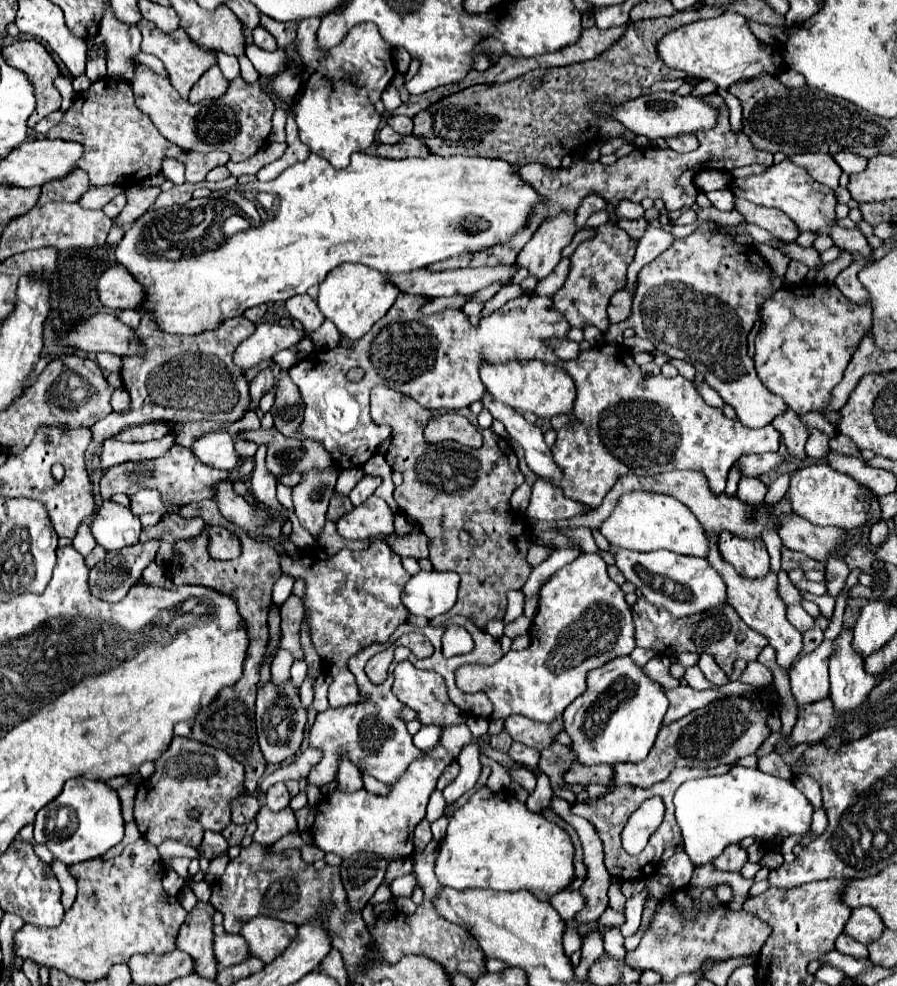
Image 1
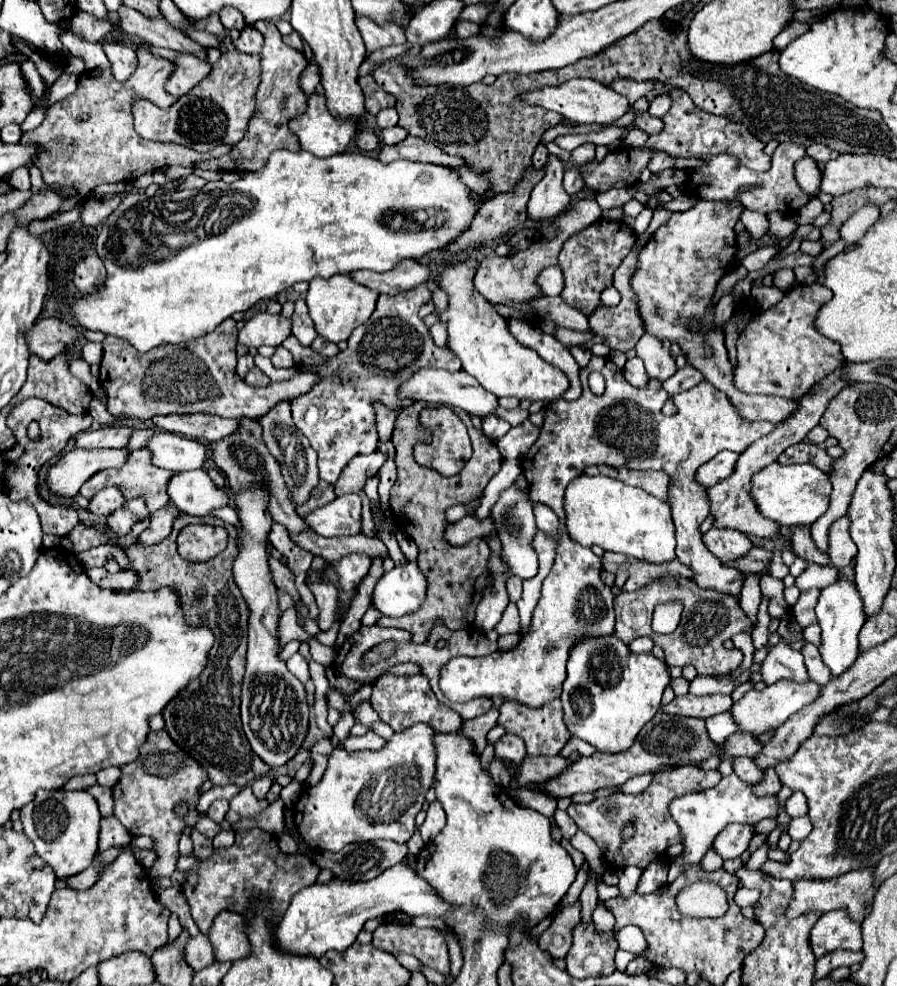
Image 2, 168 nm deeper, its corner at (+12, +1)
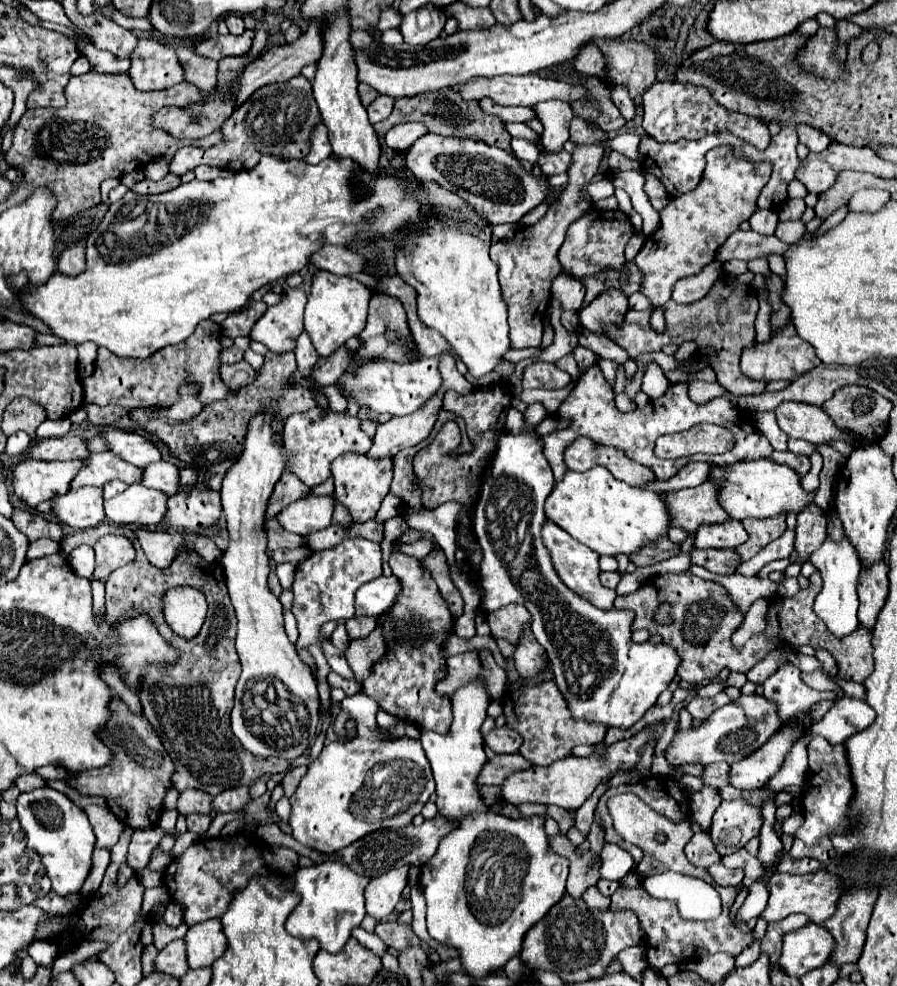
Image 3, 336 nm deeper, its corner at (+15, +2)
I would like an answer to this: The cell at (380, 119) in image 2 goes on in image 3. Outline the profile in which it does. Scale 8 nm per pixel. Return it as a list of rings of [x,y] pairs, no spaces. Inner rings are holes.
[[[379,95],[369,107],[367,107],[367,113],[369,113],[369,121],[371,123],[377,123],[377,121],[383,121],[391,115],[393,111],[393,99],[387,97],[387,95]]]

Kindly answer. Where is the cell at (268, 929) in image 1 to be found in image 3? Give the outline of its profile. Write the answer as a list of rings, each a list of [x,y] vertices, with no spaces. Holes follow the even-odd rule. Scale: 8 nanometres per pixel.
[[[209,919],[201,925],[189,927],[183,941],[187,949],[189,969],[199,969],[199,967],[211,967],[213,961],[225,953],[227,937],[223,933],[221,921]]]

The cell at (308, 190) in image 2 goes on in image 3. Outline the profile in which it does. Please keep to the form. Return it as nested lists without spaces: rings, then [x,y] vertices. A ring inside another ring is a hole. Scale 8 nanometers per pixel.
[[[263,155],[259,165],[249,171],[217,177],[213,181],[195,179],[191,183],[181,183],[169,193],[149,197],[153,203],[171,205],[177,213],[177,237],[169,239],[167,243],[145,241],[133,245],[133,239],[121,235],[121,223],[127,221],[127,213],[139,203],[139,197],[133,191],[127,191],[117,203],[109,207],[105,219],[89,235],[85,247],[87,267],[81,275],[67,277],[53,273],[43,285],[31,289],[25,271],[21,271],[7,277],[7,283],[15,293],[19,293],[23,309],[29,315],[41,319],[51,329],[51,335],[63,339],[65,343],[79,345],[93,341],[99,347],[107,347],[117,357],[145,359],[167,345],[185,341],[195,331],[197,323],[209,319],[213,313],[239,311],[257,289],[309,265],[311,253],[325,243],[347,245],[367,235],[385,237],[399,231],[399,227],[405,227],[407,223],[419,223],[419,219],[423,219],[421,205],[405,193],[401,179],[395,179],[393,175],[379,175],[379,179],[373,177],[373,193],[369,193],[365,199],[359,197],[351,187],[353,165],[355,163],[351,159],[335,157],[329,157],[319,165],[307,165],[297,159],[281,161],[273,155]],[[327,219],[335,221],[329,221],[329,225],[317,231],[301,231],[311,221]]]

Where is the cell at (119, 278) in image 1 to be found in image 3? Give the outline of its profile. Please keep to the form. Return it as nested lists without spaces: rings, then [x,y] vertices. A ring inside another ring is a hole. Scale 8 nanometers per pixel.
[[[73,245],[61,251],[57,257],[57,269],[63,275],[79,275],[85,271],[85,247]]]

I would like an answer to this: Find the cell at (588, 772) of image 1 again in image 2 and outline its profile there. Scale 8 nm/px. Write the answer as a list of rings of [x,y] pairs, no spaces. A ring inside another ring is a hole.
[[[526,756],[520,762],[516,784],[526,786],[530,782],[540,784],[544,780],[552,780],[552,778],[560,776],[570,764],[572,764],[572,760],[562,758],[562,756]]]

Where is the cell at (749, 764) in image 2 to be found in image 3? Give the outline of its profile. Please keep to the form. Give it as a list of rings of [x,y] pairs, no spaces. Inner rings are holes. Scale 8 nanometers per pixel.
[[[709,763],[703,767],[703,775],[701,775],[701,781],[709,787],[725,787],[729,785],[727,781],[727,775],[729,775],[729,765],[727,763]]]

